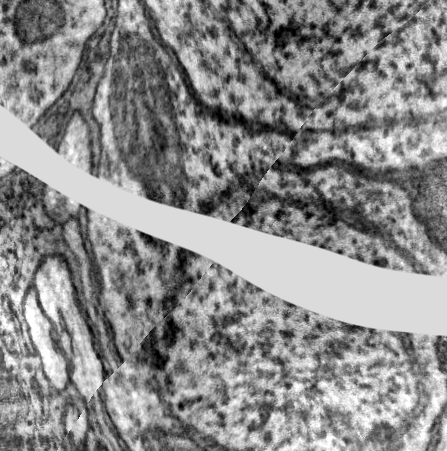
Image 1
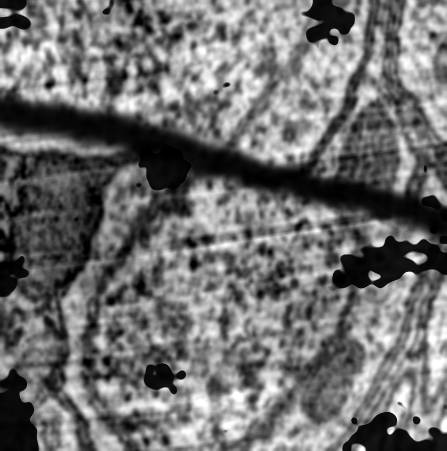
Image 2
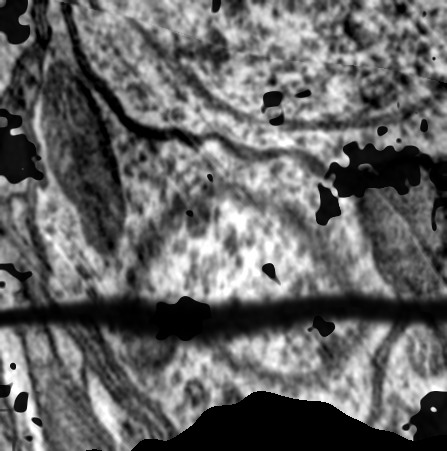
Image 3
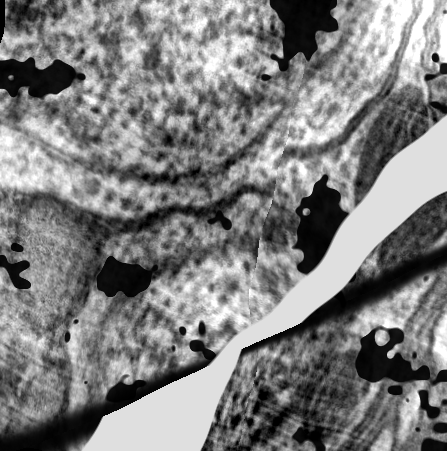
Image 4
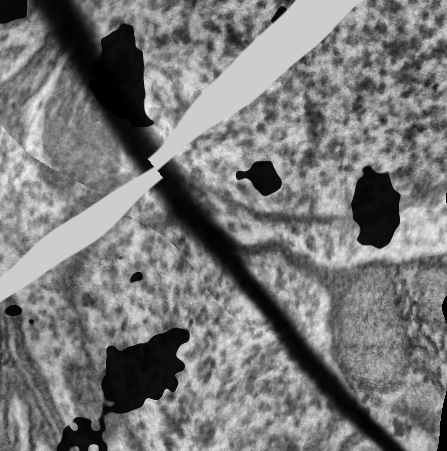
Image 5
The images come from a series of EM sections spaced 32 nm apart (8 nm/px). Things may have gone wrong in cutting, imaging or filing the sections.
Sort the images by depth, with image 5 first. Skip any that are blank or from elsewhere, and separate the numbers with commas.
5, 2, 1, 4, 3

